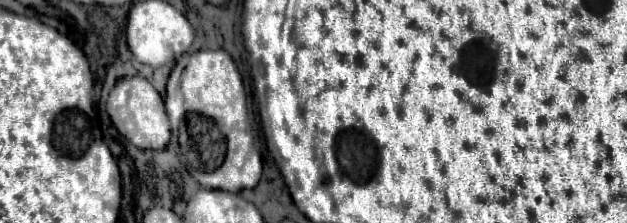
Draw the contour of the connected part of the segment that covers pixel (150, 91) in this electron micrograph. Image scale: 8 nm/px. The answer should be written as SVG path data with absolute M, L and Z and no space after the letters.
M132 76L132 78L122 78L120 82L116 82L106 102L106 112L116 122L118 132L122 136L128 136L126 140L132 142L136 148L142 148L142 150L144 148L150 148L150 150L166 148L170 140L170 120L166 116L162 96L154 90L154 86L146 78Z

